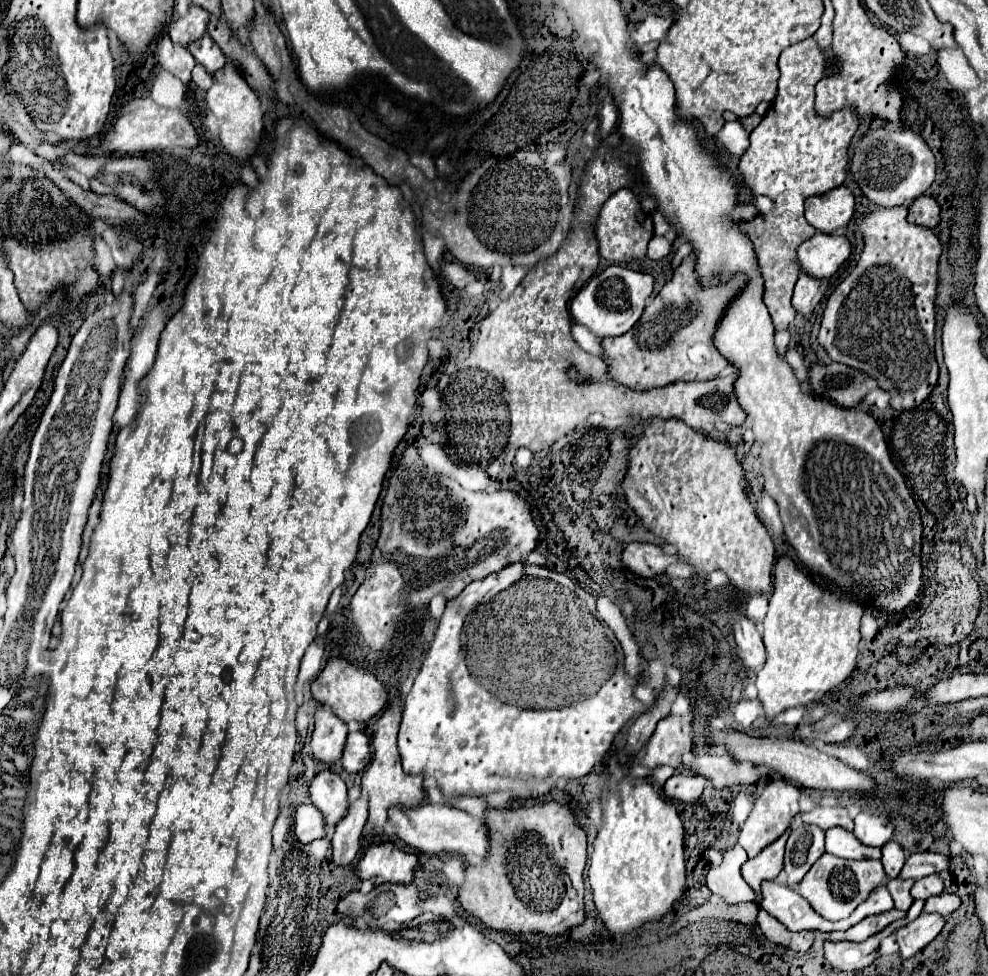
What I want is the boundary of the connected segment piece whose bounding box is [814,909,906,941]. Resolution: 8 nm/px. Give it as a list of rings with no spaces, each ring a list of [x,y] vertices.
[[[890,909],[882,915],[870,915],[866,919],[862,919],[858,925],[850,927],[848,931],[844,933],[820,933],[820,931],[814,931],[814,939],[824,939],[824,941],[864,941],[868,939],[870,935],[882,931],[886,925],[890,925],[892,921],[896,919],[902,919],[906,913],[904,911],[898,911],[898,909]]]

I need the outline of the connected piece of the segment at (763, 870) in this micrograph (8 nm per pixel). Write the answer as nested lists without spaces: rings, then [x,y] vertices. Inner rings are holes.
[[[788,829],[770,847],[764,847],[756,857],[748,859],[742,865],[742,877],[756,891],[756,895],[758,895],[756,901],[760,901],[760,883],[764,879],[776,879],[778,873],[782,871],[782,865],[784,865],[784,847],[786,847],[786,839],[788,839],[790,831],[792,829]]]

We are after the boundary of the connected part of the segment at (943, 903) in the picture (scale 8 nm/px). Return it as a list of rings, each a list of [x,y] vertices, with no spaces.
[[[944,891],[942,895],[932,895],[930,899],[926,899],[924,913],[938,913],[942,917],[948,917],[958,907],[960,907],[960,897],[958,895],[950,895],[950,893]]]

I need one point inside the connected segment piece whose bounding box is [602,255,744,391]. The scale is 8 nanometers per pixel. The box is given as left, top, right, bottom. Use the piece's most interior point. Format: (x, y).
(672, 341)

